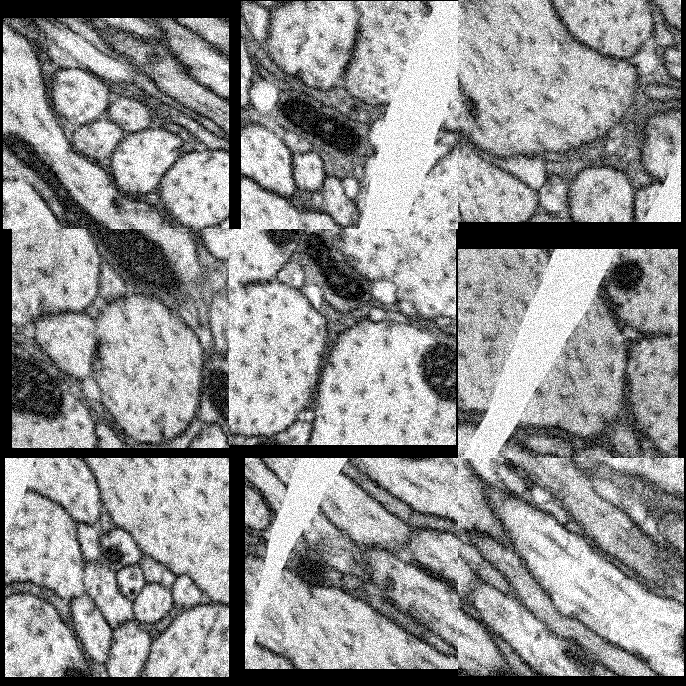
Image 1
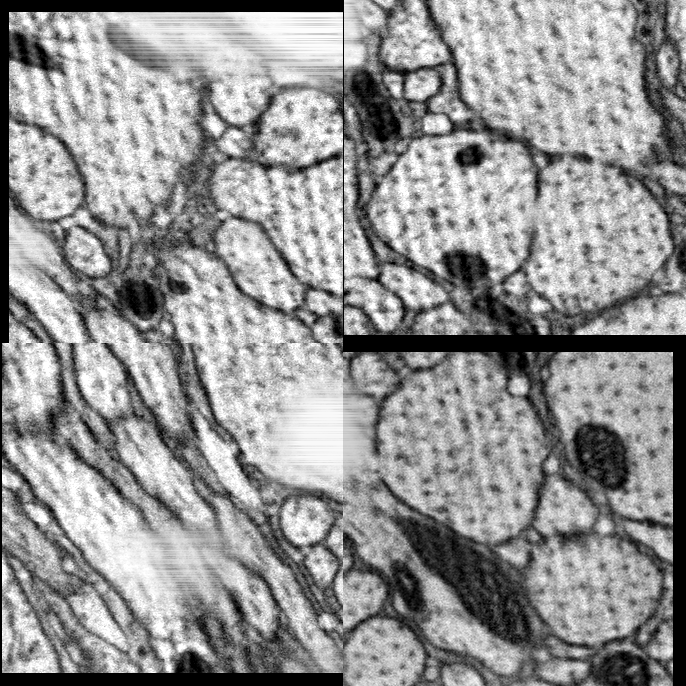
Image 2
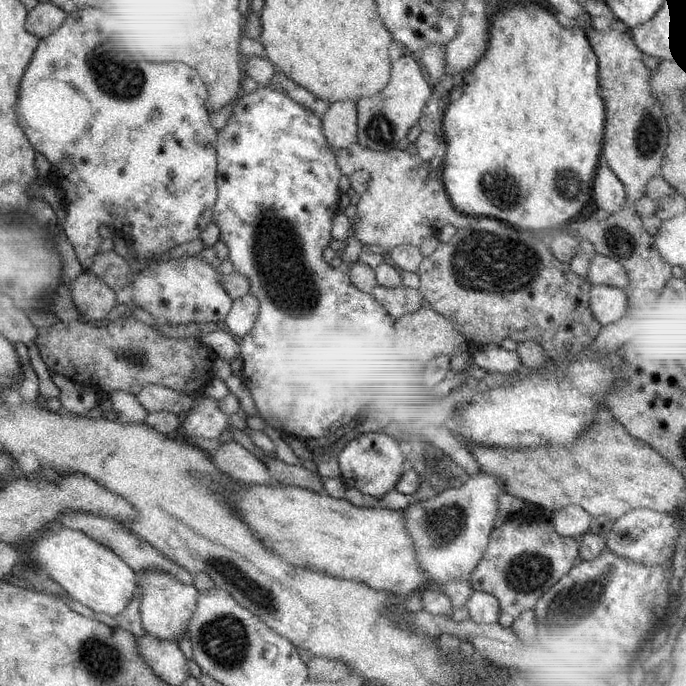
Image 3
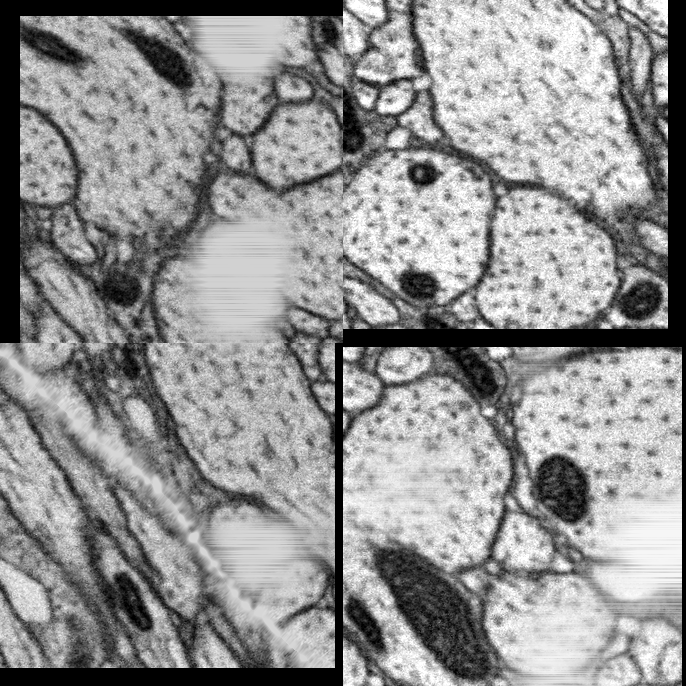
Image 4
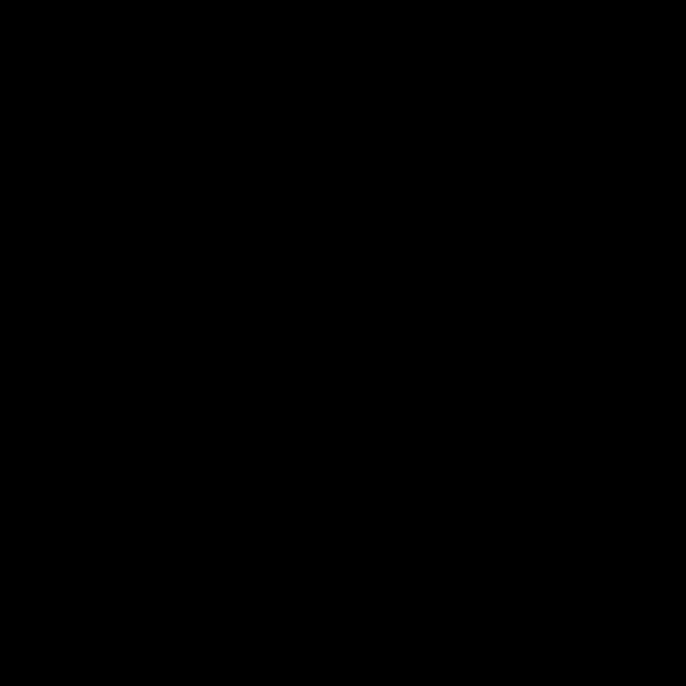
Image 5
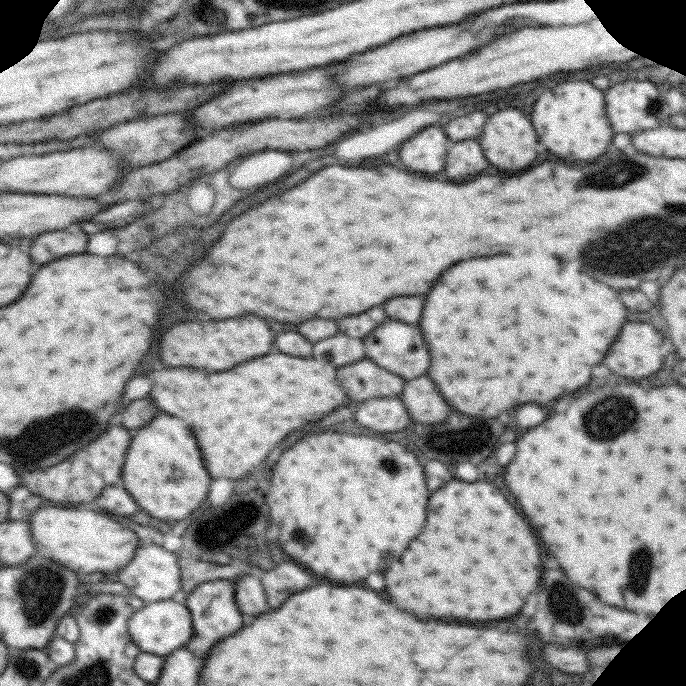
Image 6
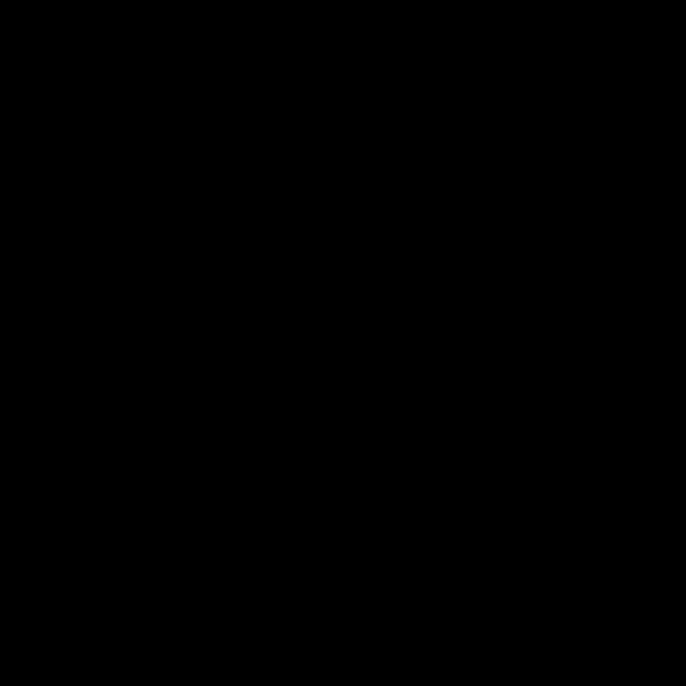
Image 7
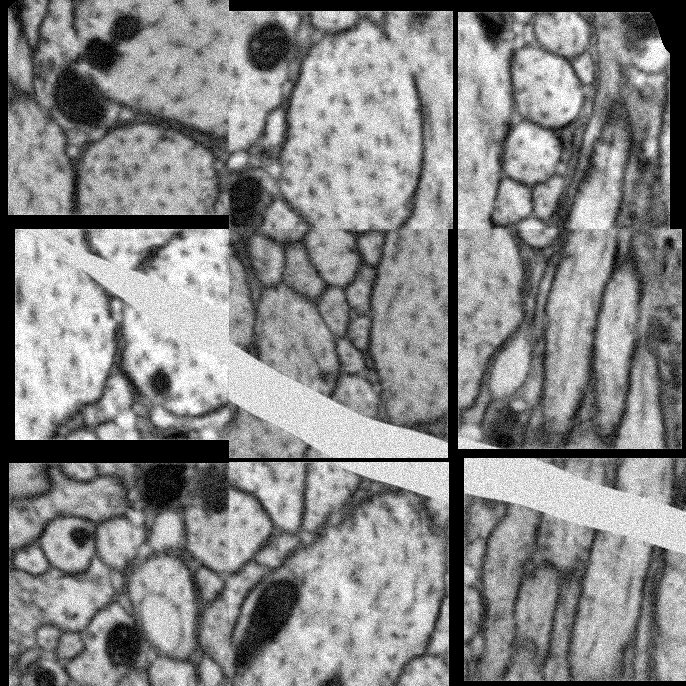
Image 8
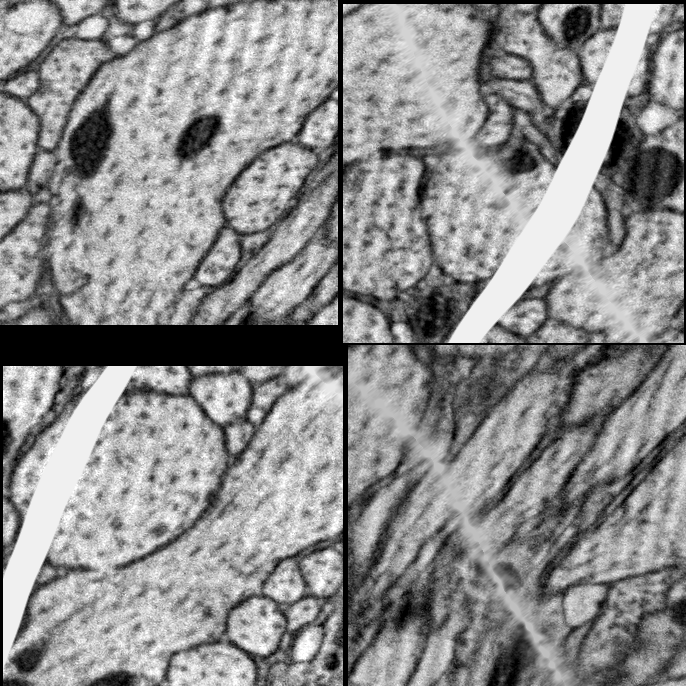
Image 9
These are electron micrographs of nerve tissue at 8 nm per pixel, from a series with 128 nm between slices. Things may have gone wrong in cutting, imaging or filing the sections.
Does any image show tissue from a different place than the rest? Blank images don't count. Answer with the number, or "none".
3

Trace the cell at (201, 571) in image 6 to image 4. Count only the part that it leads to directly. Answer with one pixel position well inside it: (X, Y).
(355, 36)

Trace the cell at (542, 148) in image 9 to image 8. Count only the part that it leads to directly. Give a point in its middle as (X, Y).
(215, 418)

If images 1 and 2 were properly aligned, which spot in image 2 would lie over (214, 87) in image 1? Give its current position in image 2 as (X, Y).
(282, 625)

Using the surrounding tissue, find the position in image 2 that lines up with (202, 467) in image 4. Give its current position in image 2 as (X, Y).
(268, 473)

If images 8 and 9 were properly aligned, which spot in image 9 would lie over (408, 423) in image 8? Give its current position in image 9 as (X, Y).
(64, 306)

